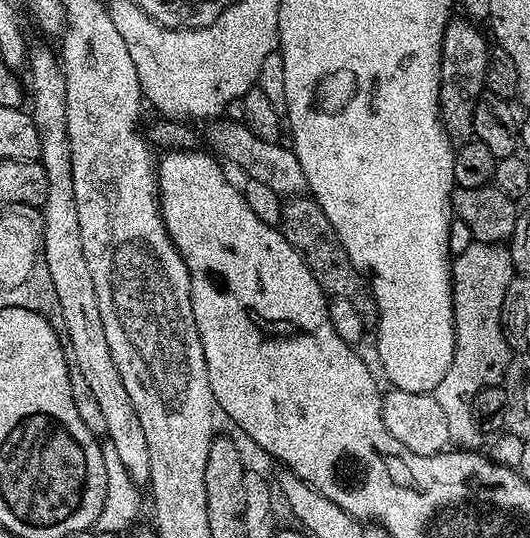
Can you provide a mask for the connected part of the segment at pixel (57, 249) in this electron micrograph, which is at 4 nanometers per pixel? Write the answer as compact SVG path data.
M38 53L33 57L34 54L28 61L28 93L34 96L32 116L40 135L40 164L44 167L44 175L48 175L48 195L40 206L44 259L48 259L48 272L52 274L52 287L56 287L56 299L60 299L60 315L64 315L68 357L73 365L80 367L80 375L84 375L100 412L104 414L105 440L116 447L124 471L128 471L128 479L132 479L134 486L146 487L152 475L152 466L148 463L148 442L144 427L140 427L136 407L132 407L132 395L128 395L124 379L120 379L120 371L116 371L116 363L112 363L112 351L108 351L108 338L104 335L104 322L100 320L100 303L96 303L96 287L92 287L88 259L84 259L84 242L80 239L80 215L76 215L76 199L72 191L66 76L55 54L53 57L50 53Z

